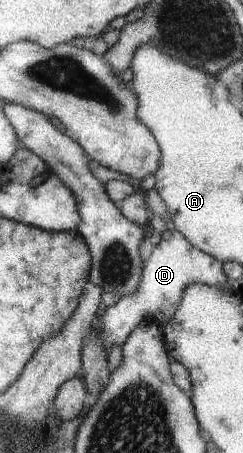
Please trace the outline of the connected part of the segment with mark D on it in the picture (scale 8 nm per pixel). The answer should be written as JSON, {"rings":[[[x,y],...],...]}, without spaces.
{"rings":[[[164,231],[159,244],[152,250],[147,261],[143,262],[138,288],[127,297],[106,307],[97,320],[97,339],[108,350],[112,344],[122,346],[130,331],[142,319],[155,321],[157,325],[171,318],[178,306],[182,289],[190,283],[202,283],[221,287],[227,277],[219,260],[194,248],[178,231]]]}

